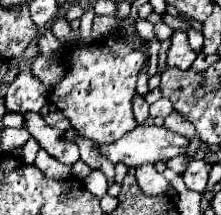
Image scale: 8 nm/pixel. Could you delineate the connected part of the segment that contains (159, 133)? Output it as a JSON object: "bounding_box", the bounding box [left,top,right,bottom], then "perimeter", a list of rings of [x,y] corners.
{"bounding_box":[101,125,189,167],"perimeter":[[[137,125],[125,137],[117,139],[111,145],[103,145],[101,153],[113,163],[125,163],[127,167],[139,167],[143,163],[167,163],[177,155],[185,155],[189,141],[183,135],[171,133],[165,127],[157,125]]]}

